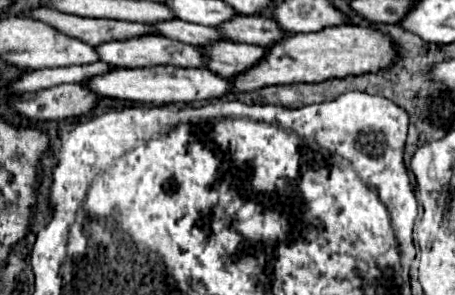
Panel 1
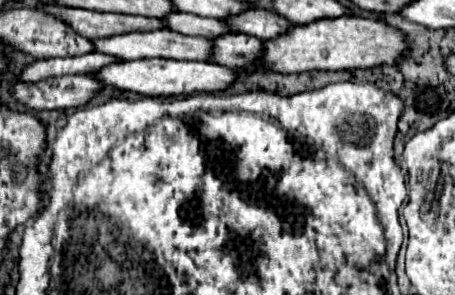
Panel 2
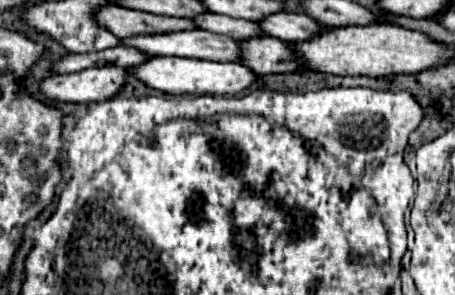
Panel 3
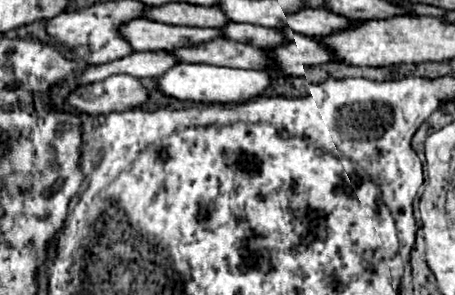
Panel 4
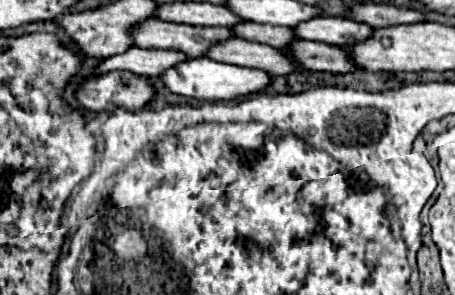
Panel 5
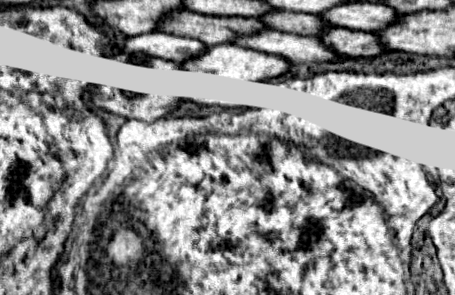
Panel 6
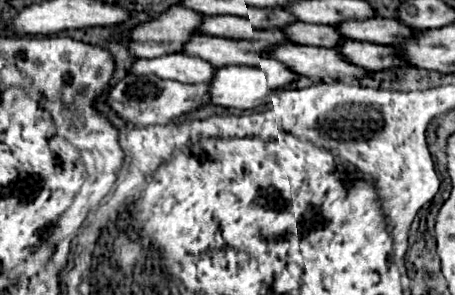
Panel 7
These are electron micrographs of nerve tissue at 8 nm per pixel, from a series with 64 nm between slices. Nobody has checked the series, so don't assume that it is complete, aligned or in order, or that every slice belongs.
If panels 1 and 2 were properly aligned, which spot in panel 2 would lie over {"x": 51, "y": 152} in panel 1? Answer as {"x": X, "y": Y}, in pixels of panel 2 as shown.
{"x": 37, "y": 143}

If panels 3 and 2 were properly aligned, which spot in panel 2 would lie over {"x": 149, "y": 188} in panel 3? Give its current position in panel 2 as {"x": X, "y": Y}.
{"x": 143, "y": 191}

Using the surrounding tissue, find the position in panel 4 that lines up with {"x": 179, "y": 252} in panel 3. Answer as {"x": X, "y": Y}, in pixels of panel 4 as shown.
{"x": 192, "y": 258}

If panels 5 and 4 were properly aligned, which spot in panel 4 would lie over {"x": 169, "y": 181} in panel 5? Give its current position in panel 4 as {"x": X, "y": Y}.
{"x": 177, "y": 185}

